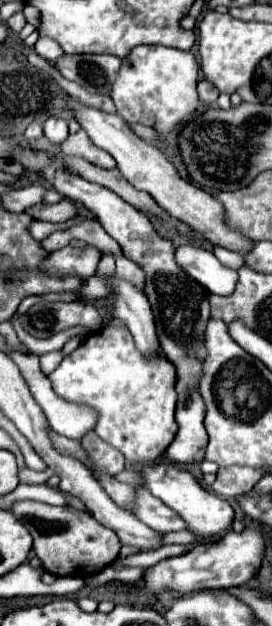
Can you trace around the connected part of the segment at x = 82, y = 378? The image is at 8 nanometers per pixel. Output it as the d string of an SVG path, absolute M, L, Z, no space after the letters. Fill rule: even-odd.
M104 327L92 335L88 335L82 345L72 351L62 363L60 367L50 375L50 381L54 385L54 391L58 395L62 395L64 399L70 399L74 403L86 403L94 409L98 409L100 419L98 419L98 427L96 433L102 441L106 441L108 445L112 445L114 449L122 451L124 457L130 463L138 463L138 465L148 465L154 463L158 457L164 455L166 447L172 443L178 425L174 419L174 411L176 411L176 371L174 365L166 359L166 357L158 357L158 359L144 359L142 353L138 353L132 335L122 327L122 329L114 329L114 327Z

